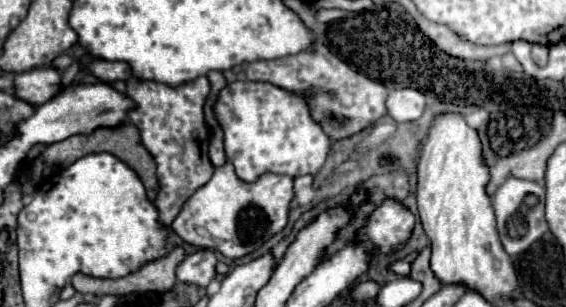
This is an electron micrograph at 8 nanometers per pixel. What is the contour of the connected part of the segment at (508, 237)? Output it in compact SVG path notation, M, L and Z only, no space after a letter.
M507 178L493 196L493 210L497 216L497 230L501 236L501 244L509 254L525 252L533 242L537 242L547 232L545 190L537 182Z

